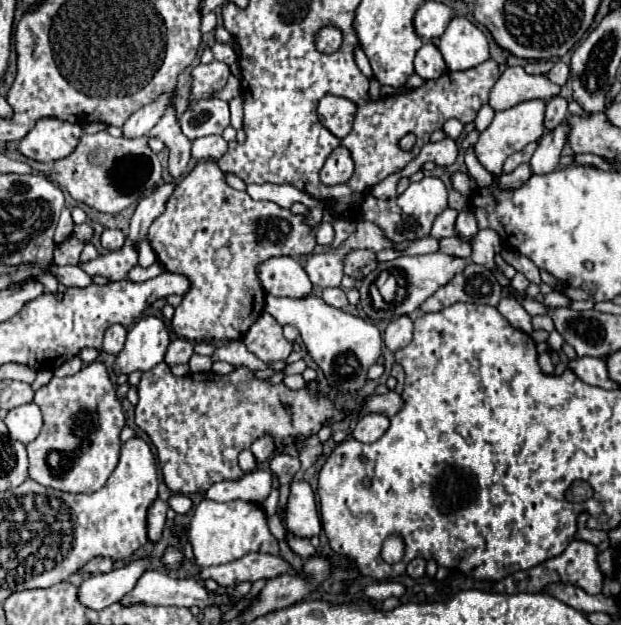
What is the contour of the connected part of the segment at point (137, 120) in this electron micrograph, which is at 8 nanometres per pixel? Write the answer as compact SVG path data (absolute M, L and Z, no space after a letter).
M162 95L156 103L150 103L148 107L142 107L136 113L132 113L126 119L126 123L122 125L122 137L134 139L134 137L148 135L148 131L156 125L156 119L160 119L160 115L164 115L164 107L170 103L172 97L174 95Z

